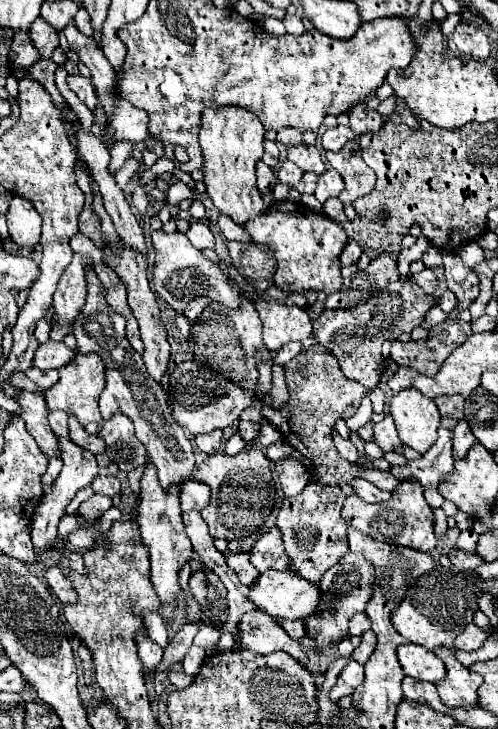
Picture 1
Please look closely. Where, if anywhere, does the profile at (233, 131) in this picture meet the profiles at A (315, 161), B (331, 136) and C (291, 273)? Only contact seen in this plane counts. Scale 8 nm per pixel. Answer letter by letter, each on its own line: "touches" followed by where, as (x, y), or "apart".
A: apart
B: apart
C: touches (256, 217)

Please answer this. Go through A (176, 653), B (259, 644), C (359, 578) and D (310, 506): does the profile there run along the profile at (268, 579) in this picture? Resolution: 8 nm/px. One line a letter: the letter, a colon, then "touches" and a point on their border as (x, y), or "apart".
A: apart
B: touches (266, 613)
C: touches (319, 604)
D: touches (303, 577)

